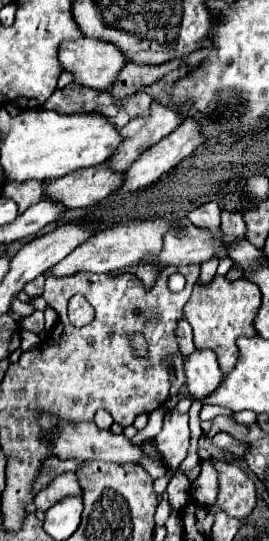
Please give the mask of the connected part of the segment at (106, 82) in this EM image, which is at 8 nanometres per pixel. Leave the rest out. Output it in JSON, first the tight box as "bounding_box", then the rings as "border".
{"bounding_box":[58,38,126,90],"border":[[[78,38],[58,46],[58,62],[62,72],[72,74],[72,82],[86,88],[108,90],[126,64],[126,58],[114,44],[102,40]]]}

